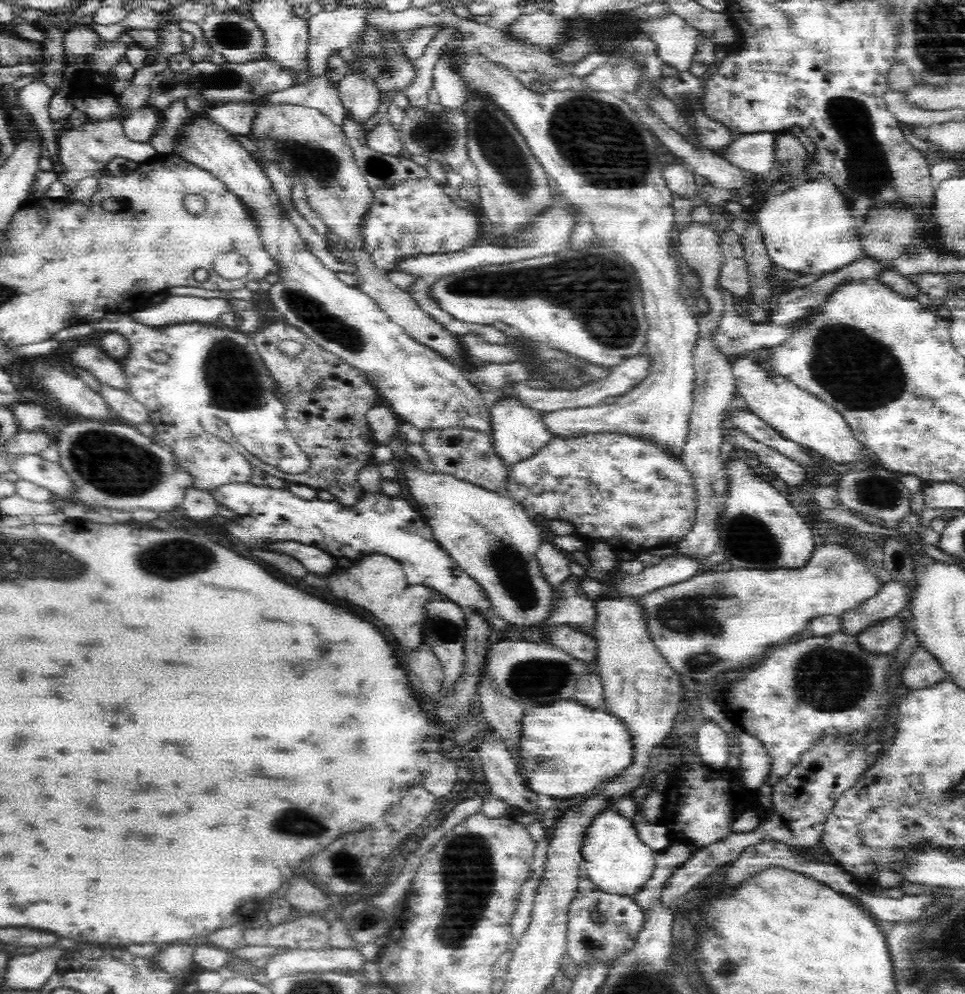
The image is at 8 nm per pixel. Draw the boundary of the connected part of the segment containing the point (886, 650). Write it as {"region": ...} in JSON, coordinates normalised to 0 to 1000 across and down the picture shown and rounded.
{"region":[[[924,621],[915,625],[910,630],[895,634],[885,640],[887,651],[904,659],[922,659],[928,654],[928,648],[936,640],[936,630]]]}

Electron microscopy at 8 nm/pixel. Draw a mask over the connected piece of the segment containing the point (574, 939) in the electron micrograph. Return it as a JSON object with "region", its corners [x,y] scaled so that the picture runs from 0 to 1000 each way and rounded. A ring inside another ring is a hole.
{"region":[[[603,880],[597,901],[590,911],[590,929],[588,930],[588,958],[595,966],[593,976],[599,976],[603,966],[623,964],[630,969],[642,962],[647,956],[655,954],[659,936],[665,930],[665,916],[659,912],[655,902],[646,902],[623,898],[613,887]]]}

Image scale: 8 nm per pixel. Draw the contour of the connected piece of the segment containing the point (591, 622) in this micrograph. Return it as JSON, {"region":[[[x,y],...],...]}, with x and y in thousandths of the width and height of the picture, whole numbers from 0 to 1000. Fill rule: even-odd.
{"region":[[[592,579],[580,592],[574,594],[588,598],[588,603],[576,611],[576,614],[564,625],[555,628],[551,634],[558,638],[570,637],[574,631],[581,629],[591,630],[596,636],[613,641],[619,626],[619,614],[617,608],[607,605],[605,601],[597,599],[595,592],[599,588],[599,580]]]}

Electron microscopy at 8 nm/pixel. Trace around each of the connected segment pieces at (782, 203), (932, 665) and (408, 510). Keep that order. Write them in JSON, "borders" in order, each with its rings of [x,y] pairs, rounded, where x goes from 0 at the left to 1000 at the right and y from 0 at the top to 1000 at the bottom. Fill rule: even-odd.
{"borders":[[[[846,181],[809,196],[797,195],[783,213],[781,223],[790,234],[798,264],[829,278],[865,275],[896,256],[891,239],[895,223],[881,216],[875,200],[858,182]]],[[[953,651],[940,666],[938,673],[933,678],[933,686],[946,695],[966,692],[982,684],[980,675],[974,667]]],[[[261,486],[240,487],[222,495],[224,506],[246,516],[246,521],[234,528],[236,539],[256,545],[257,549],[265,549],[272,543],[305,543],[330,550],[347,563],[356,560],[366,566],[385,559],[404,561],[415,568],[423,587],[460,598],[461,604],[481,614],[511,617],[504,595],[452,547],[447,532],[423,504],[379,496],[373,507],[354,510],[330,503],[325,491],[298,489],[299,493],[286,493]]]]}

